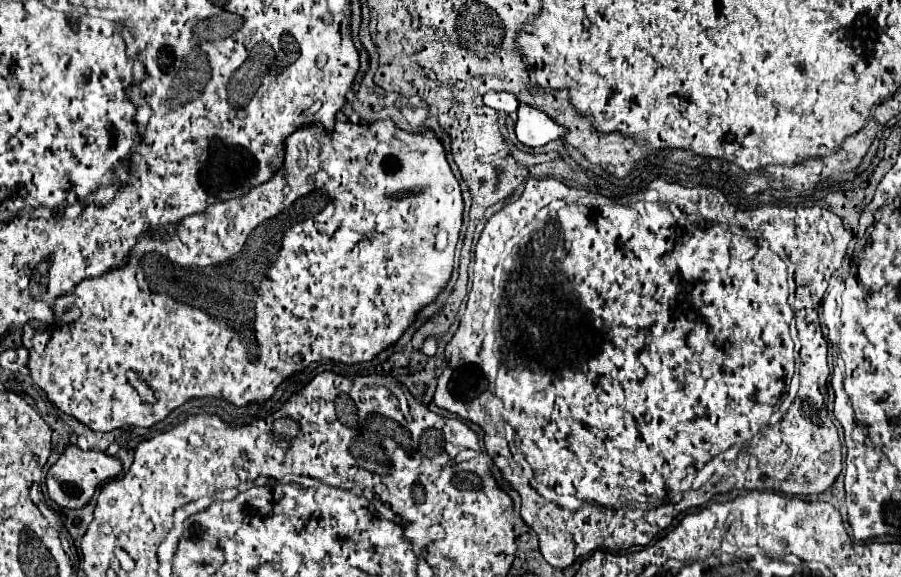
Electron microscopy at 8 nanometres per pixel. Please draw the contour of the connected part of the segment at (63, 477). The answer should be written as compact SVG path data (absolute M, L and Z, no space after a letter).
M68 444L54 466L50 466L46 474L48 496L64 508L82 508L94 494L96 486L104 480L110 480L122 472L122 462L116 456L108 456L106 452L98 450L80 450L74 444Z

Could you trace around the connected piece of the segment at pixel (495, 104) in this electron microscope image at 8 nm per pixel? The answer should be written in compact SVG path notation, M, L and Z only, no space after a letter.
M494 90L484 94L484 104L494 108L494 110L504 110L508 114L516 112L516 108L518 108L518 100L516 100L514 94L510 94L510 92L494 92Z

